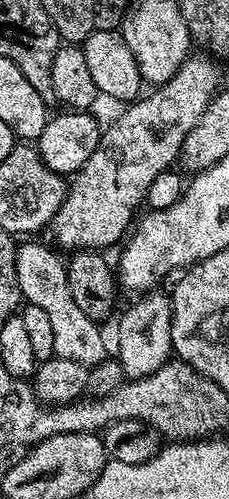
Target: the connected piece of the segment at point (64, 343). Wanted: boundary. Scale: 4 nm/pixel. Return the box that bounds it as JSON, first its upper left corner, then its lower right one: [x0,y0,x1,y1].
[16,243,107,368]

